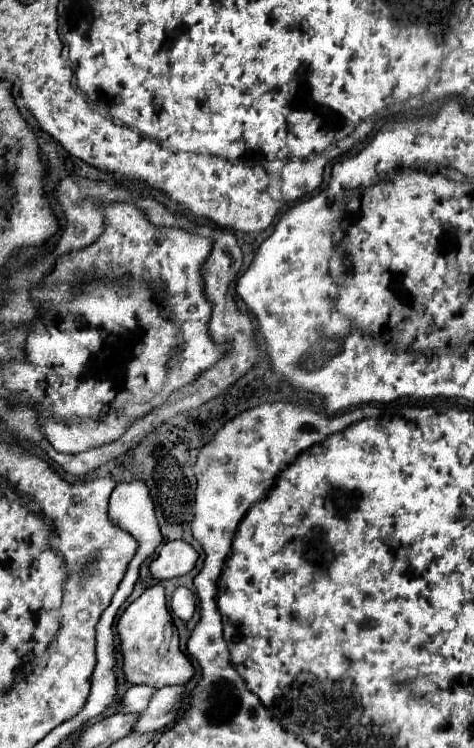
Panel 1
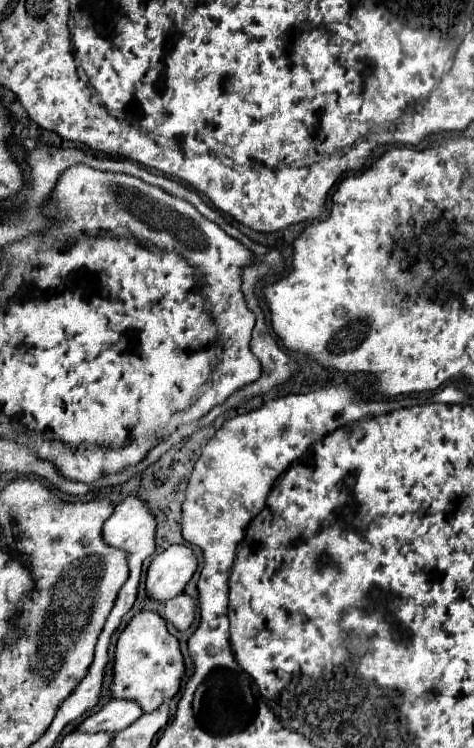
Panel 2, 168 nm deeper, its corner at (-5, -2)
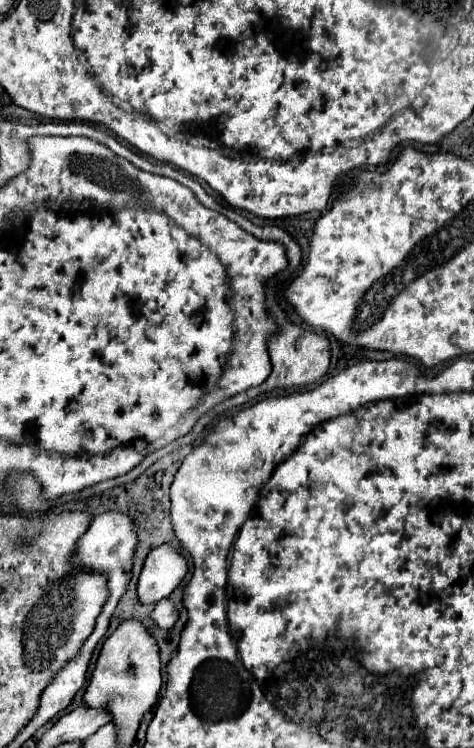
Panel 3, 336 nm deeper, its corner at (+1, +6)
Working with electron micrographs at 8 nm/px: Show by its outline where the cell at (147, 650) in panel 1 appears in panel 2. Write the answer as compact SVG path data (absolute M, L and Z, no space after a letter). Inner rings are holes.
M140 611L132 617L126 629L118 635L114 651L114 677L110 693L114 699L132 699L144 713L154 713L164 701L180 691L184 677L184 661L180 645L168 633L166 621L154 611Z

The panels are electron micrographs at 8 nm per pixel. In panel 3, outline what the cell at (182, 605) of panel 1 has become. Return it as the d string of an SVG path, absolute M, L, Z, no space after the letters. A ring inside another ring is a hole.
M162 599L156 603L156 609L152 611L152 619L162 629L172 629L178 621L178 609L172 599Z

